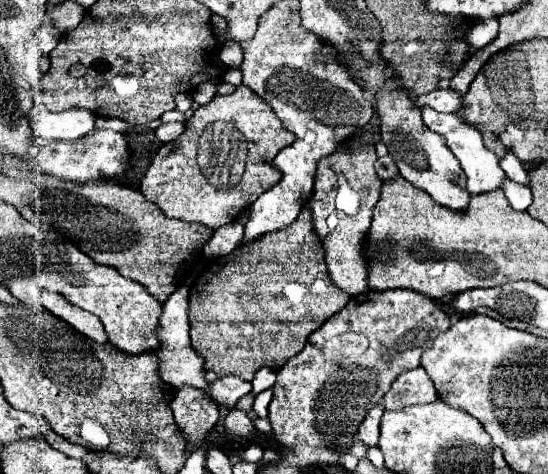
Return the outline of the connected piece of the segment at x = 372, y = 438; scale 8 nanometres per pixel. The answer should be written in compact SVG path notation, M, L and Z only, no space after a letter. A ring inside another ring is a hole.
M376 405L374 409L370 409L370 413L366 415L366 419L362 421L362 425L358 427L358 439L364 441L368 447L374 447L378 443L378 435L380 435L380 417L382 417L384 409L380 405Z

